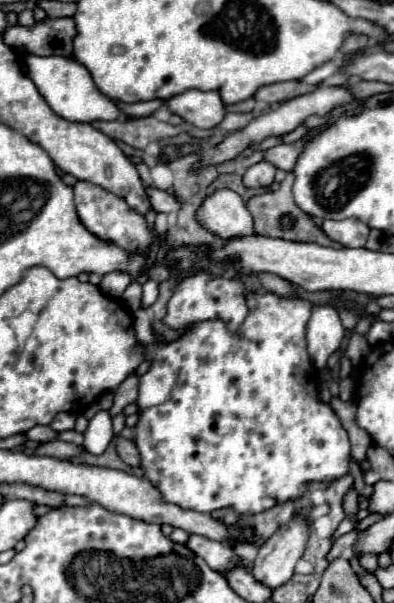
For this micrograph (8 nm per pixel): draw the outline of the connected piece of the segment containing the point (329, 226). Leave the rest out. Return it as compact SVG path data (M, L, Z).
M344 219L344 221L322 221L320 229L332 239L342 243L344 247L364 247L370 227L360 221Z

